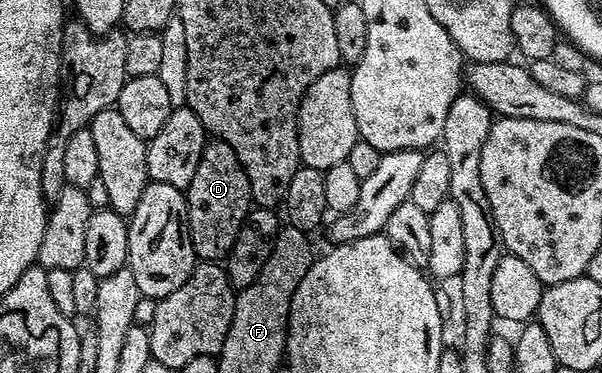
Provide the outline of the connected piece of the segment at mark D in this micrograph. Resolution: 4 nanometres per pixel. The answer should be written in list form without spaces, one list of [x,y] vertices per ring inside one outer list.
[[[219,139],[205,144],[198,171],[190,179],[186,190],[188,199],[188,230],[192,236],[192,246],[200,261],[223,262],[232,250],[234,239],[250,208],[252,192],[248,186],[248,176],[238,163],[238,155],[229,145]]]

